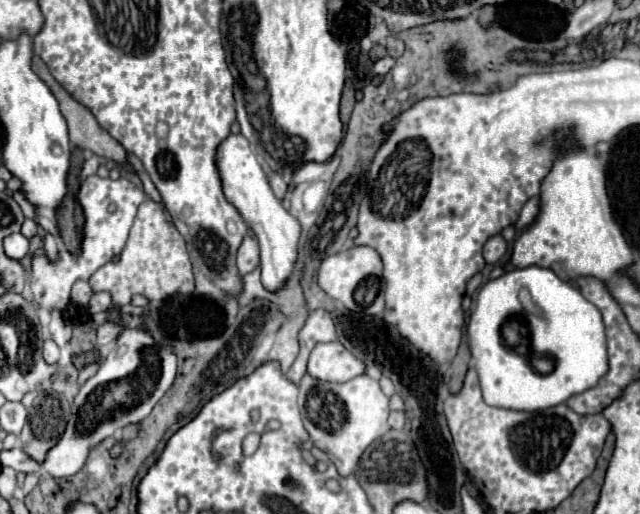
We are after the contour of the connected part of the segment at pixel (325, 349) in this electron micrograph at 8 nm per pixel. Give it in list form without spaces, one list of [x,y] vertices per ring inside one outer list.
[[[331,341],[331,343],[315,345],[315,349],[309,355],[307,371],[309,375],[321,381],[343,383],[357,375],[363,375],[367,369],[365,369],[365,363],[359,361],[339,341]]]

